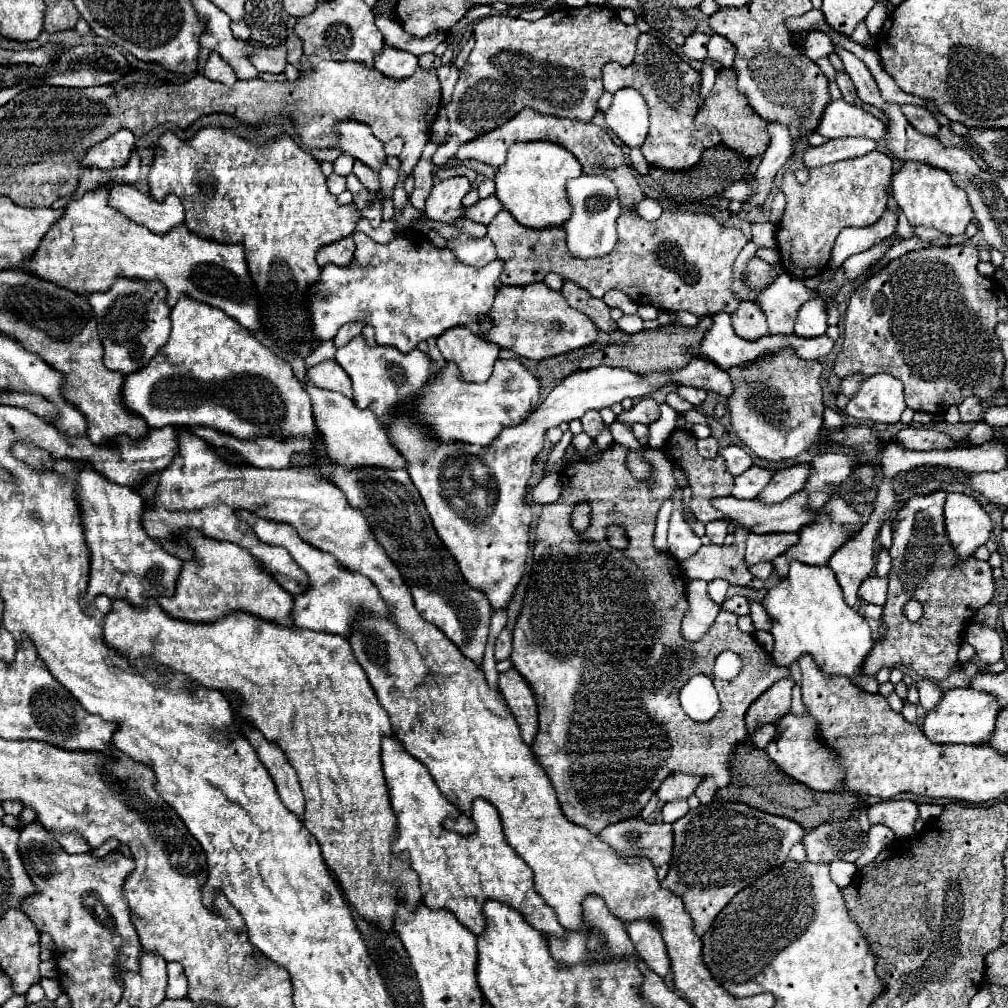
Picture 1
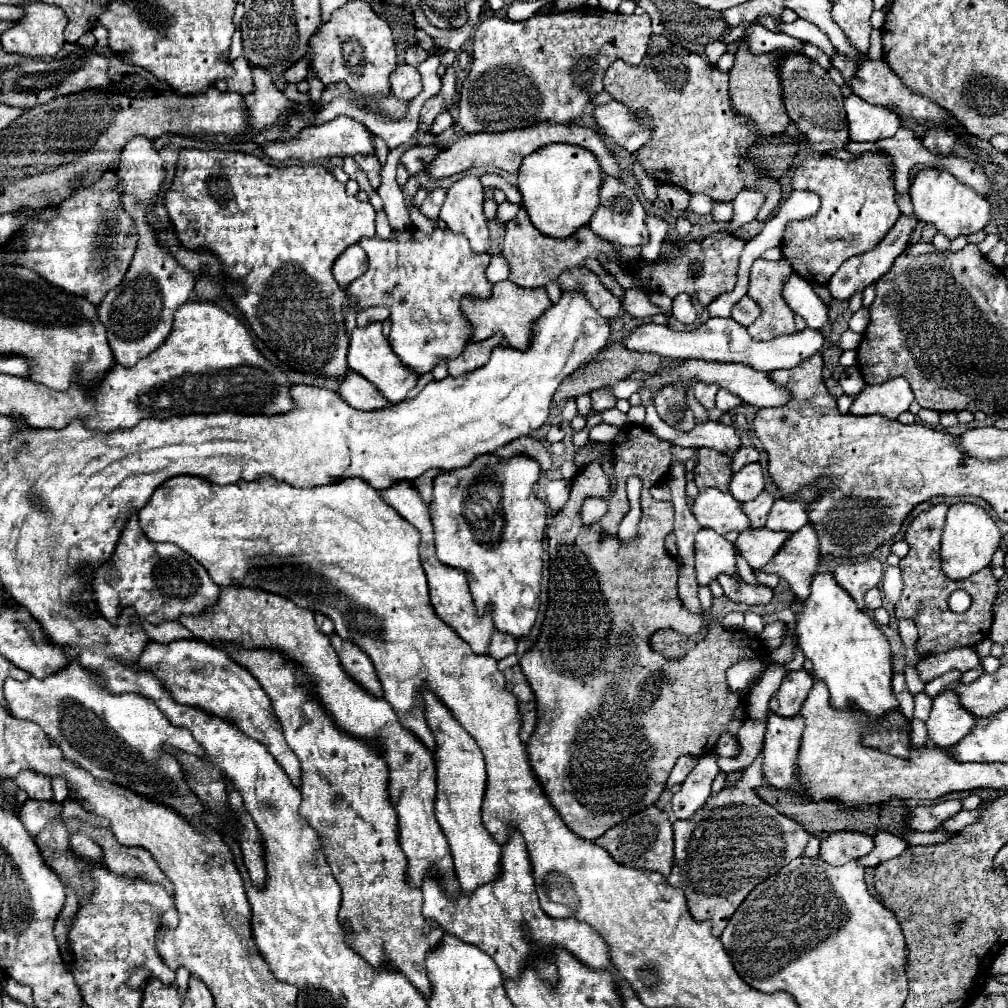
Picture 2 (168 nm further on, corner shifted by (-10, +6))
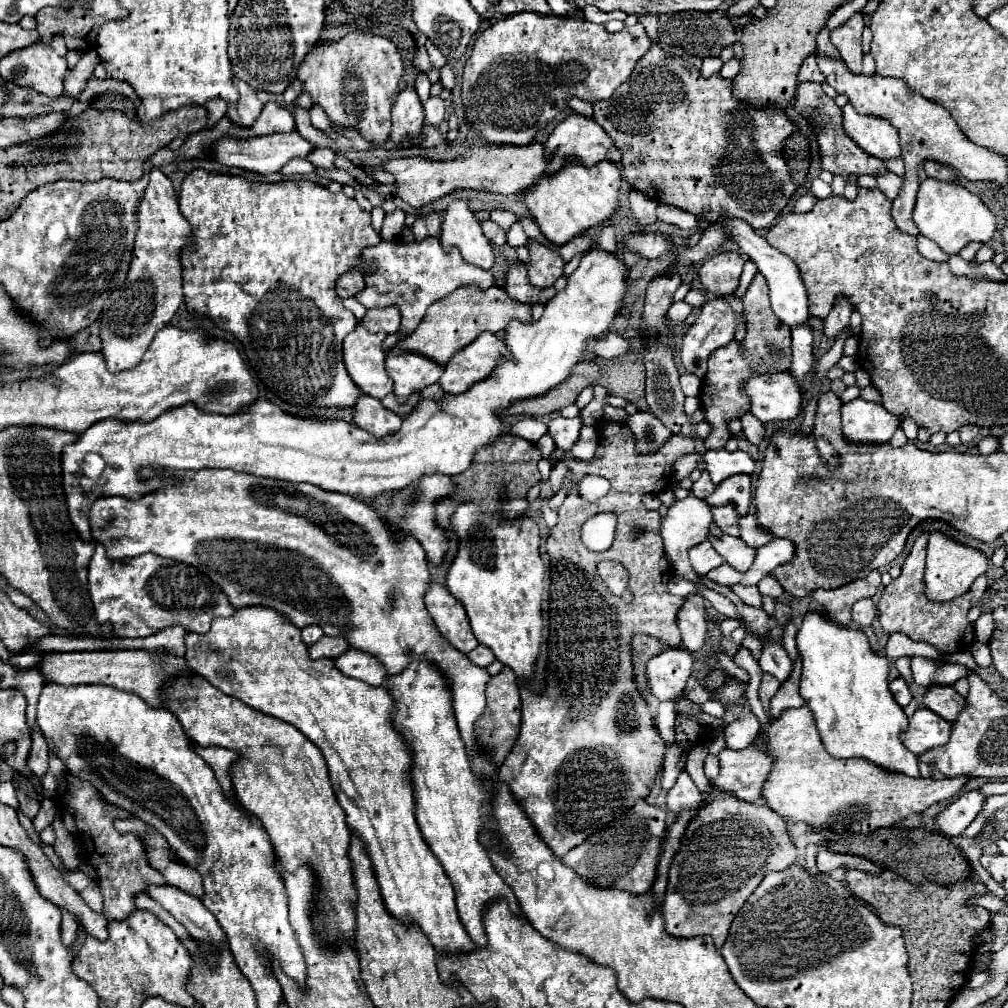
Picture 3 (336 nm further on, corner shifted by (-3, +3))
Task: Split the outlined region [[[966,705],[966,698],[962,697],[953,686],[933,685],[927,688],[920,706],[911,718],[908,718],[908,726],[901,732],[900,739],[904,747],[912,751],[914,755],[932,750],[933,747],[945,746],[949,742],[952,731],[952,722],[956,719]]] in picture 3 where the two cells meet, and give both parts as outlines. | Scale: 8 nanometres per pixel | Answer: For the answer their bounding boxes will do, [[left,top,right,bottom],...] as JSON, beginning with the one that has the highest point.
[[920,685,966,722],[900,706,952,755]]

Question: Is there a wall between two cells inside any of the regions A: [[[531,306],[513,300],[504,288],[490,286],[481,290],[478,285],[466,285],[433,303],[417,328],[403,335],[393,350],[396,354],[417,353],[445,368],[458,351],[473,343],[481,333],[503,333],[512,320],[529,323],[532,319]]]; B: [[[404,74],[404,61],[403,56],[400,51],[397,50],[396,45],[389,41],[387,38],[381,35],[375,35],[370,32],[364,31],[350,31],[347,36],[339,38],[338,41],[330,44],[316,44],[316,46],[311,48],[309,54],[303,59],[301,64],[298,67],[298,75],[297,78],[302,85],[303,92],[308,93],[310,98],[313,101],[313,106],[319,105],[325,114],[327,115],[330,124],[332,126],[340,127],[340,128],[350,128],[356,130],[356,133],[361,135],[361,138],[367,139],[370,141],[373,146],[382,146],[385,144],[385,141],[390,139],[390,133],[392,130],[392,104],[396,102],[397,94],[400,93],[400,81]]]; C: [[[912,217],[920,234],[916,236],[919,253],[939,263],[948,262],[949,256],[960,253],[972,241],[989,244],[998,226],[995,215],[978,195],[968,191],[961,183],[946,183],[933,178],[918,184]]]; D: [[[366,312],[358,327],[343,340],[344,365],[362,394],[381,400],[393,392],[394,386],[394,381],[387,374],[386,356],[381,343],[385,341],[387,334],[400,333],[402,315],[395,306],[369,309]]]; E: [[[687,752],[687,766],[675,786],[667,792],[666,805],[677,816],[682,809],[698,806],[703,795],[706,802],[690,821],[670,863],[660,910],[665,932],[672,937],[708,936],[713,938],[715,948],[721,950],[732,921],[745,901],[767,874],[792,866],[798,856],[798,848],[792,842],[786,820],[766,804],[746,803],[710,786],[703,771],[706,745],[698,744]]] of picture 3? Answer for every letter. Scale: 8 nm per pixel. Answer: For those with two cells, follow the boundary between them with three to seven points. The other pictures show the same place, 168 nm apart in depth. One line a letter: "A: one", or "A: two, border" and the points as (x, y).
A: one
B: one
C: two, border (920, 234), (932, 240), (949, 255)
D: two, border (359, 323), (371, 332), (384, 331), (388, 333)
E: two, border (684, 771), (692, 782), (703, 794)

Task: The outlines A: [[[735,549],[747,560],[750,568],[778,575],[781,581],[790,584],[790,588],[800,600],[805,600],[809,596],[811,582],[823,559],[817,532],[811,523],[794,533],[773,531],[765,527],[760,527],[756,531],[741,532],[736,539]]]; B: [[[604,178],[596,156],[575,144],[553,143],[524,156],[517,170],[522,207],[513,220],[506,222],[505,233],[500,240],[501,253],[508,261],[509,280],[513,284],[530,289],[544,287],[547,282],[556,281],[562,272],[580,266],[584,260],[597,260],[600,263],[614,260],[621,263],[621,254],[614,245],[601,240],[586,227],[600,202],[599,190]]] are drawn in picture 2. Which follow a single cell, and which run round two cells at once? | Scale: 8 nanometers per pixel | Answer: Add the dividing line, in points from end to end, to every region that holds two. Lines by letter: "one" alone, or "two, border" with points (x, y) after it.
A: two, border (793, 533), (778, 551), (761, 569)
B: two, border (522, 205), (531, 223), (542, 234), (565, 238), (577, 228), (585, 226)

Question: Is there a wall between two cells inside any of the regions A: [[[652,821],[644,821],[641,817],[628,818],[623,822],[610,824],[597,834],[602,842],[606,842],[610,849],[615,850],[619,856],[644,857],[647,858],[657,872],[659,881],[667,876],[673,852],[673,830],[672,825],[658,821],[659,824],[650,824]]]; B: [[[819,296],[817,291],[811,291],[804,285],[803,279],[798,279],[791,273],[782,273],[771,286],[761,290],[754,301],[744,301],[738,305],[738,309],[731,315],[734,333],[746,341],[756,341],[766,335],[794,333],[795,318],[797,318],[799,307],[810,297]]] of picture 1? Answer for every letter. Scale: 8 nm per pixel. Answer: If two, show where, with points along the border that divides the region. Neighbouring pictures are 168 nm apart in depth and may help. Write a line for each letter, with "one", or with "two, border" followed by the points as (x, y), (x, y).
A: one
B: two, border (752, 301), (763, 313), (770, 334)

